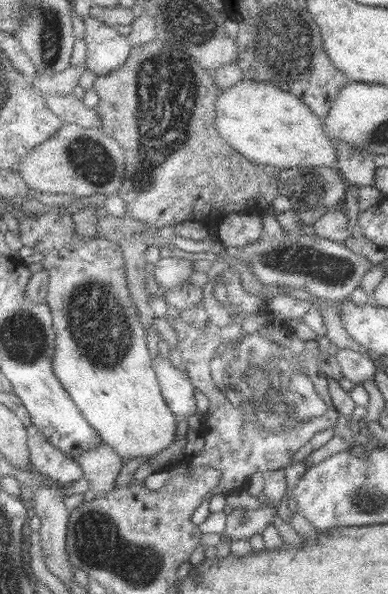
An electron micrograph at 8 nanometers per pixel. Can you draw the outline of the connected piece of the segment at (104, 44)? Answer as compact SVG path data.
M92 16L85 22L88 29L85 36L88 45L87 68L98 76L121 70L134 50L128 36L119 34L117 27Z

